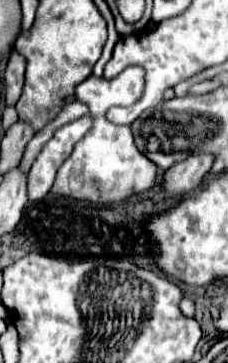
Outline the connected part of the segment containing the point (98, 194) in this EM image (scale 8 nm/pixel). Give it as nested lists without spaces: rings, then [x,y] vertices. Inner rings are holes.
[[[91,104],[93,128],[75,144],[71,156],[61,164],[51,192],[75,200],[87,200],[96,206],[113,206],[129,200],[133,194],[141,194],[155,184],[159,166],[153,164],[143,152],[137,150],[129,126],[113,126],[107,122],[103,104]],[[71,176],[71,186],[67,178]]]

